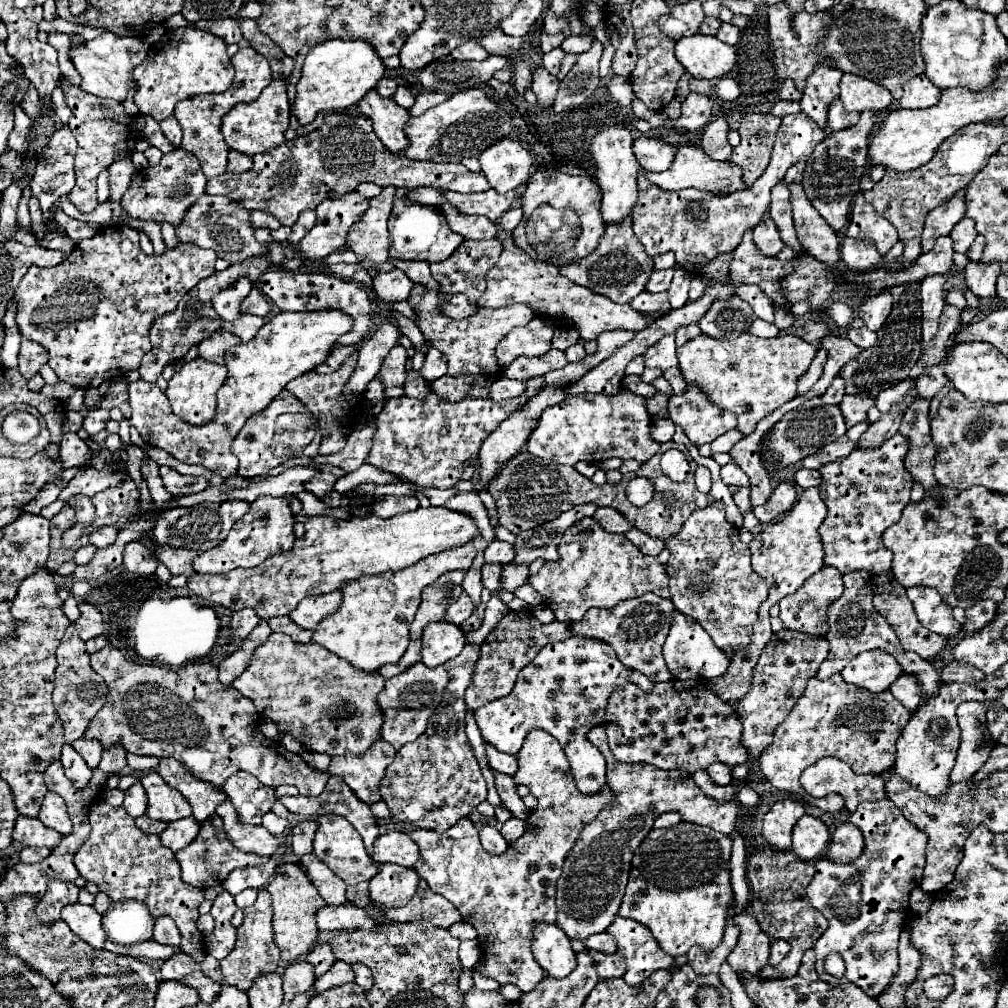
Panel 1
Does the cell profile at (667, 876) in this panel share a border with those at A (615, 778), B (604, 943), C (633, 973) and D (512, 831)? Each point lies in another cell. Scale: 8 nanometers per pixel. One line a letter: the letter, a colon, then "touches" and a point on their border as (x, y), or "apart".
A: touches (630, 870)
B: apart
C: touches (650, 933)
D: apart

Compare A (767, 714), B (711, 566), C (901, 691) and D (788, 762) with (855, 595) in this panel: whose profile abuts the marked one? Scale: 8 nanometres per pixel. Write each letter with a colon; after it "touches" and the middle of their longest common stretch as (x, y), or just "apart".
A: touches (826, 656)
B: apart
C: touches (918, 679)
D: touches (827, 677)

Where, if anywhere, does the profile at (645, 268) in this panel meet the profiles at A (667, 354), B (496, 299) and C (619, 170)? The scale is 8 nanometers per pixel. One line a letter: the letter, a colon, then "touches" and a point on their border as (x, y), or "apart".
A: apart
B: touches (591, 289)
C: touches (618, 222)

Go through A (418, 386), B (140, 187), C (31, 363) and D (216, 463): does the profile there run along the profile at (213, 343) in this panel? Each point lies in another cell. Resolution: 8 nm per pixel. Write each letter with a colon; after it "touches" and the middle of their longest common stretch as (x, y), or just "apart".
A: apart
B: apart
C: apart
D: touches (228, 349)

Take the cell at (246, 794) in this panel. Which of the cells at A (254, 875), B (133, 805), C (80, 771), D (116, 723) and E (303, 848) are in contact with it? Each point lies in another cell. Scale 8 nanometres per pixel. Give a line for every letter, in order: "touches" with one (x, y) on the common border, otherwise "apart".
A: apart
B: apart
C: apart
D: touches (253, 776)
E: apart

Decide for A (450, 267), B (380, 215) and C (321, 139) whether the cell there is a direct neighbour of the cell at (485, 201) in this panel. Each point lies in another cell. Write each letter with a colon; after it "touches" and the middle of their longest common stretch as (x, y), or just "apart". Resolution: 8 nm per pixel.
A: apart
B: apart
C: touches (467, 192)

